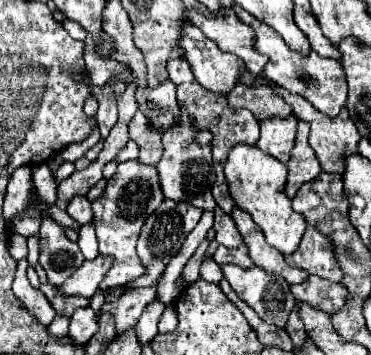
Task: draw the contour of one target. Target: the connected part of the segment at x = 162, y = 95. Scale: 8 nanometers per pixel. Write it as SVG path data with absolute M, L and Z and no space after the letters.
M166 80L156 88L146 88L136 92L136 100L140 110L154 122L154 126L164 132L174 124L174 116L180 112L176 102L176 88L174 82Z

